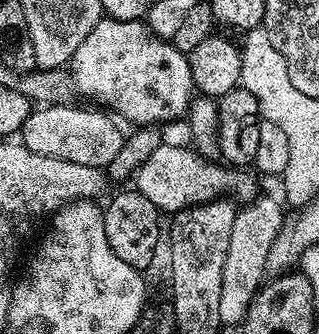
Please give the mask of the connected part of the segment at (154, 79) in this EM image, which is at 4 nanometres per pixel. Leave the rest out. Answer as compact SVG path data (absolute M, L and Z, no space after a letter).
M101 19L69 59L67 71L73 77L73 87L78 97L86 96L89 99L86 101L116 114L122 121L130 120L133 124L165 124L180 116L182 119L188 113L189 104L195 95L188 55L180 52L172 42L156 36L144 19Z

